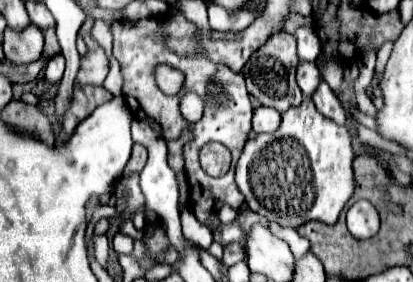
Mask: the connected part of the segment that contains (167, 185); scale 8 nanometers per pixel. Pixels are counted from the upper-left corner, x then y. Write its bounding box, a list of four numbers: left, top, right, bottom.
[132,120,184,254]

